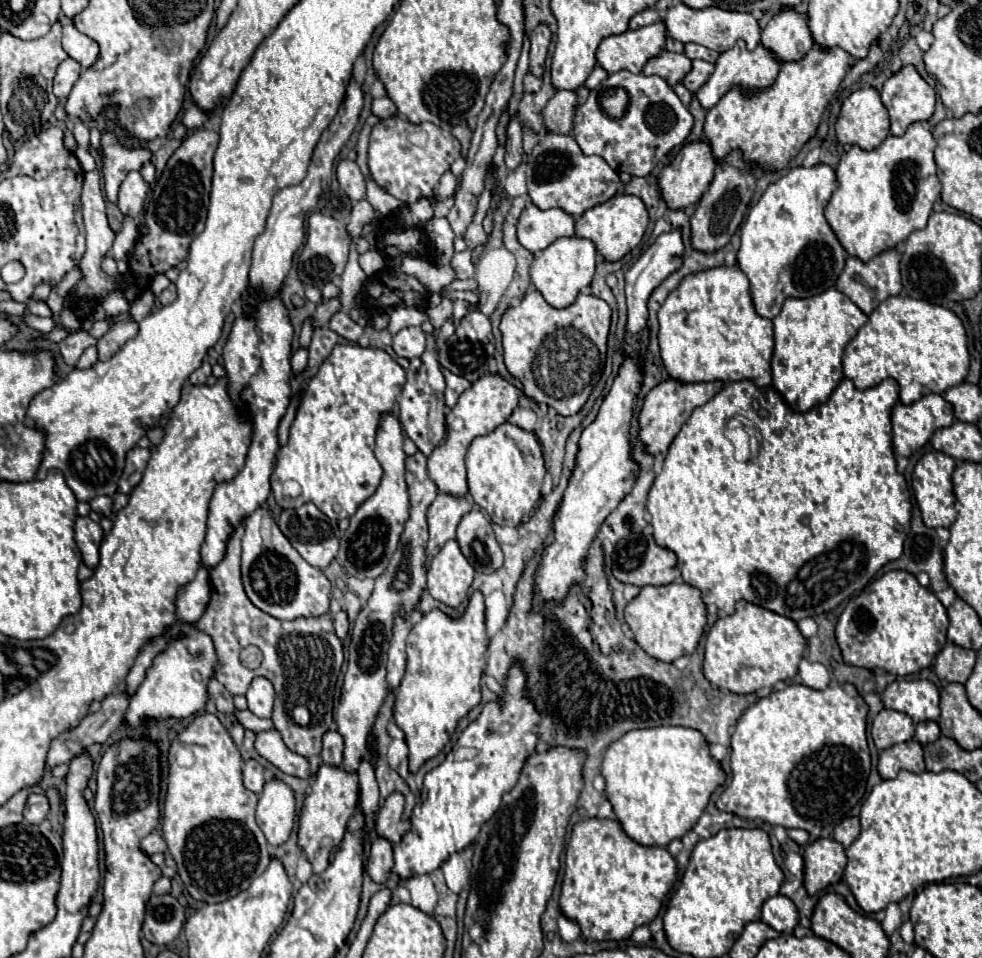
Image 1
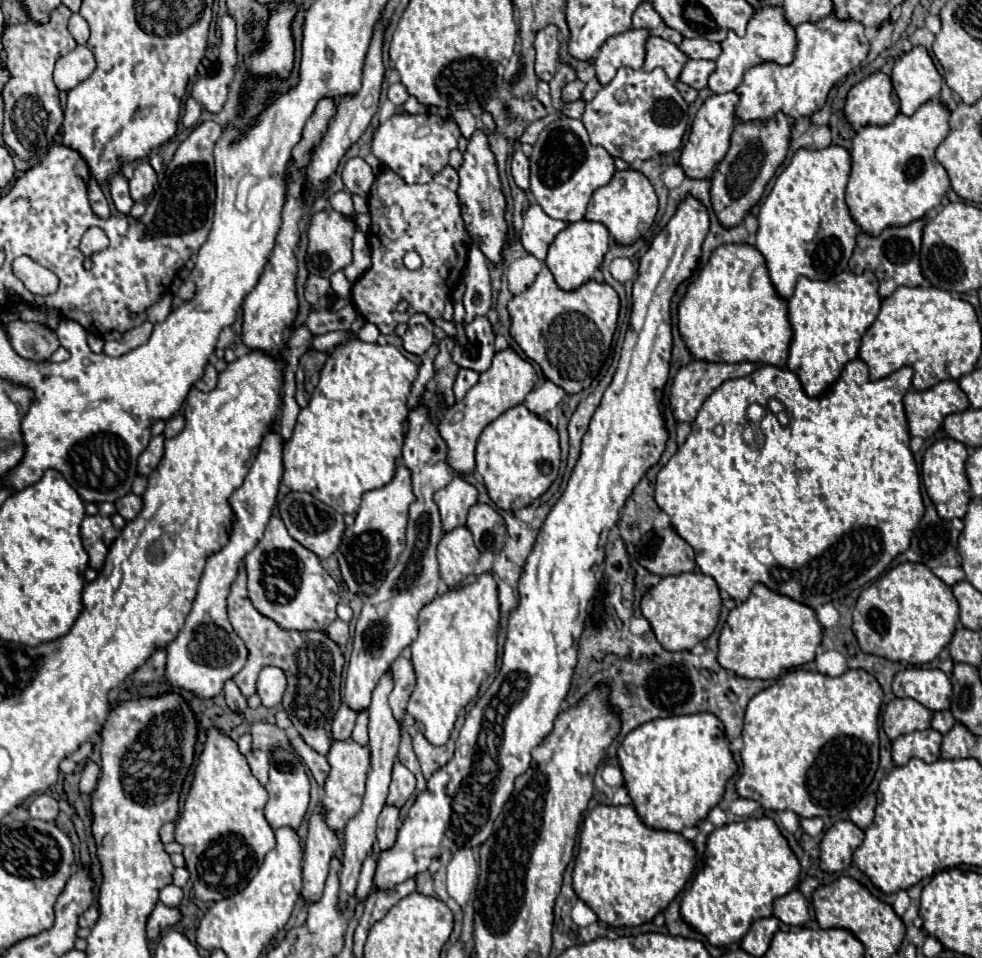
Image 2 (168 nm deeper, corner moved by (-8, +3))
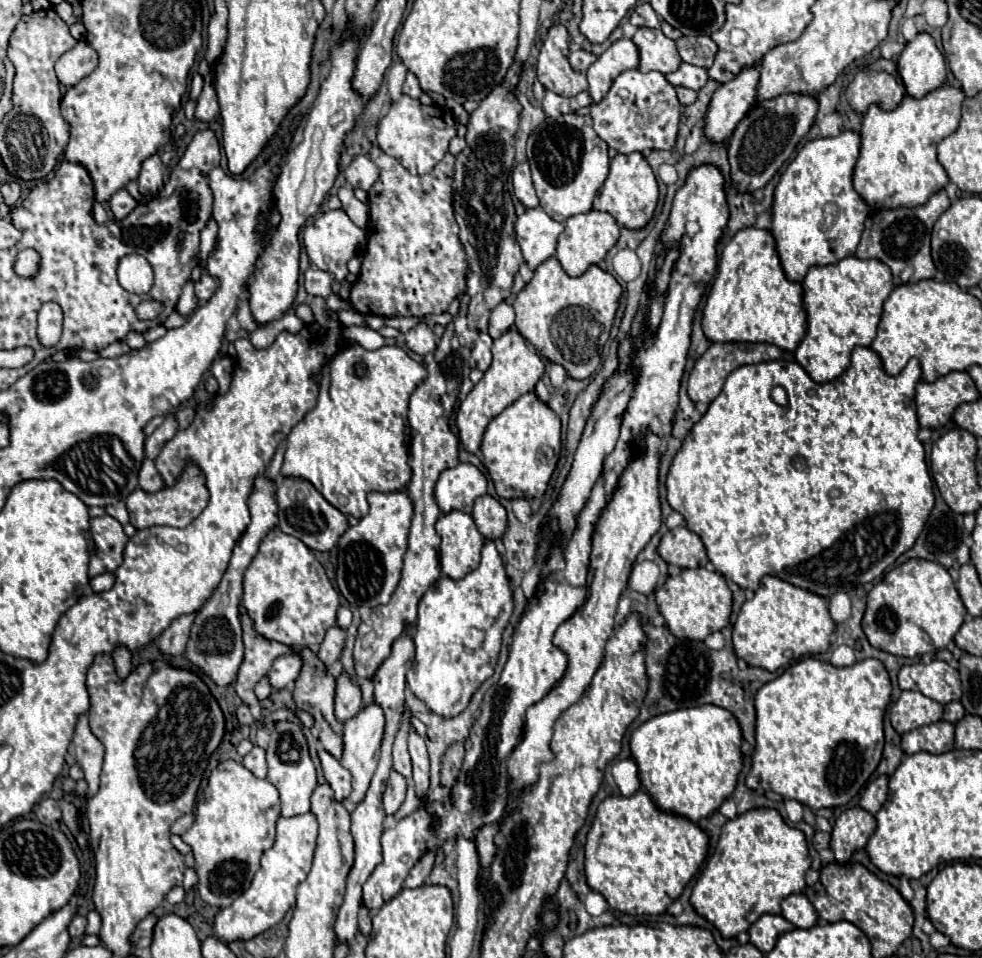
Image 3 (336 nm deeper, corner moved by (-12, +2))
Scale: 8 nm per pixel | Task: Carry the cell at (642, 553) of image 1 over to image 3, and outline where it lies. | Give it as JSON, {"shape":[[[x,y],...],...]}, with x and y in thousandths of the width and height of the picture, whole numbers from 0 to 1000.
{"shape":[[[698,548],[687,550],[675,558],[671,567],[671,579],[681,590],[691,590],[696,594],[708,594],[722,588],[714,561],[702,554]]]}

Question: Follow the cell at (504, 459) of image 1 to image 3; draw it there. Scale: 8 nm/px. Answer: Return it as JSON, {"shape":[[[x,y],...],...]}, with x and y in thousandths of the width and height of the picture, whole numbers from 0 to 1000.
{"shape":[[[543,408],[531,412],[494,448],[490,460],[492,485],[504,504],[508,519],[543,521],[551,519],[565,492],[571,473],[571,439]]]}

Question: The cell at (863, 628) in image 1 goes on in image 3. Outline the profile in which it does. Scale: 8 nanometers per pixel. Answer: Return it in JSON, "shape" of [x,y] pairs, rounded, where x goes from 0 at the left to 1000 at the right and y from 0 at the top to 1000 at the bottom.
{"shape":[[[926,584],[909,592],[883,621],[879,659],[885,671],[915,686],[936,686],[962,677],[983,646],[983,632],[966,596],[944,584]]]}

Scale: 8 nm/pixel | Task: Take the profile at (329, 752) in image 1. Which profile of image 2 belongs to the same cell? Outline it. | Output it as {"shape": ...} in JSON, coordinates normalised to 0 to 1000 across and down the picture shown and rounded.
{"shape":[[[349,735],[339,752],[339,758],[337,758],[339,772],[355,772],[359,760],[362,760],[362,749],[364,749],[364,745]]]}

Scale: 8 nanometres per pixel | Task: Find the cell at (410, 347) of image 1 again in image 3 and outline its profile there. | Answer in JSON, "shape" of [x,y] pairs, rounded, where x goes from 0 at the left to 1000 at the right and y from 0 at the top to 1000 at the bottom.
{"shape":[[[425,337],[414,350],[412,350],[412,358],[419,366],[427,368],[427,371],[435,371],[445,362],[443,350],[441,346],[433,339],[433,337]]]}

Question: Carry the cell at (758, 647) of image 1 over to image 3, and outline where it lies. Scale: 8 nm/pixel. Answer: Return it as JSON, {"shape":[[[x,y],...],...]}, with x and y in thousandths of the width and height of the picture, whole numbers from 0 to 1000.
{"shape":[[[781,600],[775,604],[769,621],[757,629],[746,652],[746,675],[751,686],[763,694],[773,694],[781,700],[791,700],[801,694],[799,680],[810,680],[810,686],[840,682],[844,665],[850,659],[850,648],[844,640],[844,627],[822,615],[814,615],[793,602]]]}

